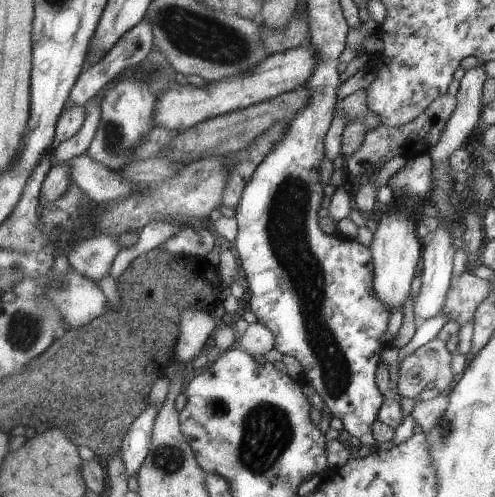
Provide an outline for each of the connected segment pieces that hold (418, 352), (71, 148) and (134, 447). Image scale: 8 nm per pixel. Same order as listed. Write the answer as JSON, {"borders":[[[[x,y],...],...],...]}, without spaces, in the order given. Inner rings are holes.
{"borders":[[[[435,337],[403,358],[398,365],[399,396],[413,399],[430,381],[433,381],[439,394],[447,394],[453,384],[451,355],[444,342]]],[[[95,96],[83,104],[85,111],[83,124],[71,138],[54,145],[52,148],[53,164],[62,164],[69,158],[79,156],[87,150],[89,143],[93,140],[93,135],[97,132],[99,120],[101,120],[99,105]]],[[[149,405],[135,418],[129,426],[120,445],[120,458],[125,464],[126,475],[135,475],[148,452],[154,419],[158,408]]]]}

